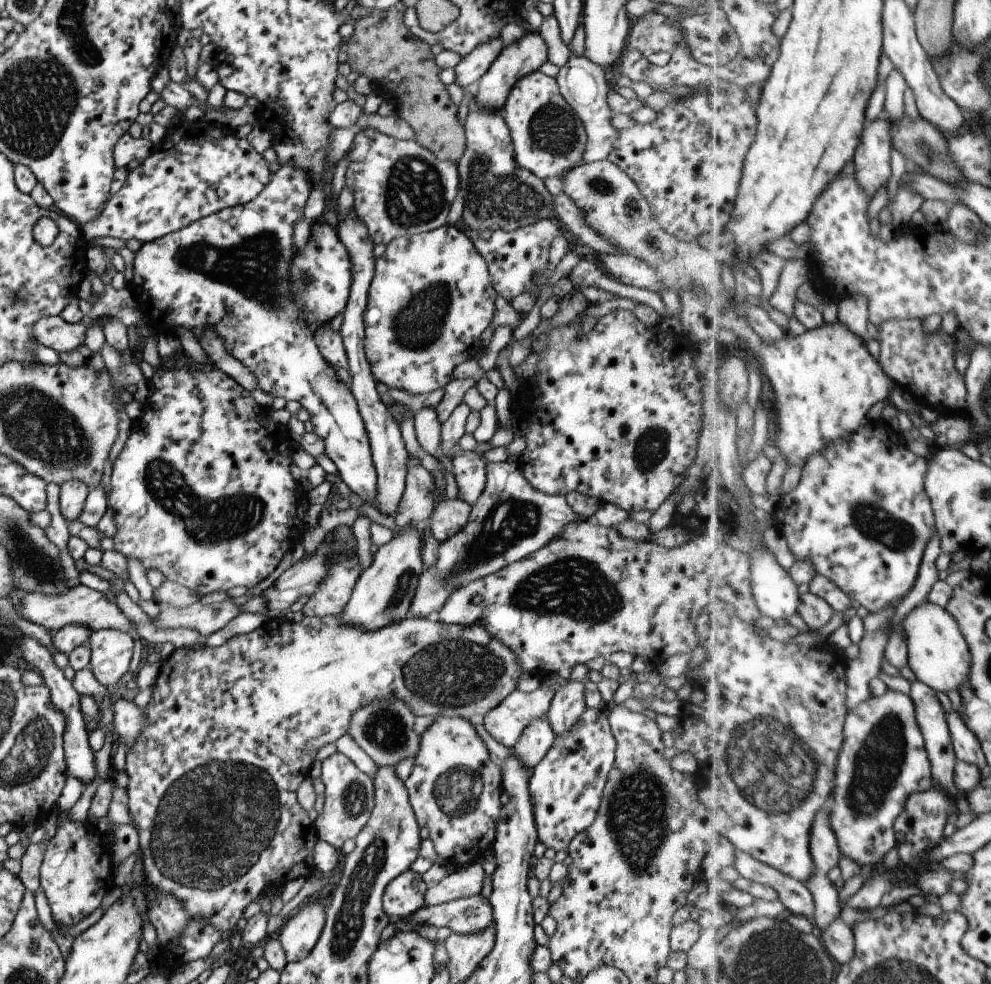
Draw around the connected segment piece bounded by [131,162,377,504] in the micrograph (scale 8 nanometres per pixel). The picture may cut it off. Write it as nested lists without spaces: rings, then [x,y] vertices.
[[[287,162],[287,164],[281,164],[278,166],[275,172],[270,174],[269,182],[265,185],[265,188],[261,190],[259,194],[251,202],[247,202],[243,206],[234,206],[233,208],[224,208],[219,212],[210,214],[205,218],[200,218],[195,222],[177,230],[177,232],[172,232],[171,234],[166,234],[152,240],[151,242],[143,243],[139,246],[135,252],[133,252],[132,260],[132,279],[131,281],[137,285],[137,290],[142,292],[144,295],[145,304],[153,304],[153,310],[155,312],[155,318],[159,316],[161,320],[159,322],[165,322],[167,326],[178,326],[187,330],[191,336],[194,336],[198,341],[203,332],[209,328],[217,334],[217,338],[221,339],[221,342],[226,349],[226,351],[233,357],[239,364],[243,364],[251,374],[253,378],[257,378],[257,388],[269,394],[271,398],[283,398],[283,400],[295,400],[299,402],[301,408],[307,410],[309,414],[309,422],[313,426],[313,433],[315,433],[324,444],[324,454],[327,458],[335,464],[335,468],[338,471],[338,476],[341,481],[343,481],[349,490],[353,494],[357,494],[361,500],[365,503],[373,502],[373,494],[377,494],[377,475],[375,474],[375,469],[371,460],[371,452],[369,452],[369,439],[367,438],[367,433],[365,432],[365,427],[363,426],[363,421],[357,412],[357,404],[351,396],[351,391],[347,386],[343,386],[343,381],[337,380],[335,378],[335,369],[319,354],[319,349],[315,346],[313,342],[314,330],[311,330],[309,326],[305,326],[305,320],[303,320],[303,314],[301,310],[295,306],[293,302],[293,296],[289,292],[289,266],[291,266],[291,258],[293,258],[293,224],[297,222],[297,219],[302,218],[303,206],[305,206],[305,200],[309,196],[309,191],[311,188],[311,183],[309,182],[309,176],[305,170],[297,170],[297,166],[293,166],[293,162]]]

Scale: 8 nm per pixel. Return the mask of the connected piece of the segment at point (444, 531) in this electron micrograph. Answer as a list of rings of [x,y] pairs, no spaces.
[[[442,499],[433,507],[428,517],[431,536],[437,542],[445,542],[451,536],[457,534],[469,516],[469,504],[457,499]]]

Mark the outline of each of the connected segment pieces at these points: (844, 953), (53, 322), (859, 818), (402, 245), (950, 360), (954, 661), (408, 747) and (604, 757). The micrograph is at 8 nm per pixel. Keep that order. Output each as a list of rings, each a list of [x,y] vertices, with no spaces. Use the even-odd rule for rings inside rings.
[[[842,918],[835,920],[833,924],[829,924],[825,930],[822,930],[821,937],[834,962],[839,966],[845,966],[855,958],[857,954],[855,934]]]
[[[59,315],[37,318],[31,334],[38,344],[55,352],[71,352],[83,343],[84,324],[67,324]]]
[[[889,691],[883,696],[871,695],[865,702],[855,706],[853,710],[848,712],[848,718],[844,726],[845,742],[844,750],[840,754],[839,765],[837,766],[836,785],[832,793],[832,799],[835,800],[835,805],[831,806],[831,828],[837,840],[839,841],[839,848],[841,849],[842,856],[853,860],[859,867],[865,864],[877,864],[879,860],[883,860],[883,856],[898,844],[895,840],[895,822],[897,818],[905,812],[905,804],[909,802],[909,798],[916,792],[927,792],[933,790],[937,786],[937,782],[932,773],[932,762],[929,758],[927,743],[925,742],[924,733],[920,728],[920,723],[917,722],[917,706],[913,702],[911,696],[903,694],[903,692]]]
[[[445,224],[426,233],[407,237],[401,236],[390,240],[386,244],[383,254],[374,259],[374,273],[367,289],[365,310],[363,311],[363,348],[365,360],[370,366],[371,376],[376,382],[381,382],[388,388],[395,388],[395,390],[408,392],[411,395],[427,394],[427,392],[433,392],[437,388],[443,388],[447,382],[452,380],[452,370],[458,364],[473,358],[474,354],[480,349],[481,342],[479,338],[483,330],[491,324],[495,298],[497,298],[497,294],[491,286],[485,260],[475,250],[470,239],[454,225]]]
[[[891,318],[877,328],[881,365],[916,403],[943,415],[964,415],[967,408],[967,388],[964,374],[959,374],[955,368],[957,340],[952,334],[943,333],[939,327],[935,332],[926,333],[922,322],[921,318]]]
[[[927,598],[903,620],[900,627],[907,636],[908,666],[917,680],[945,694],[951,690],[961,690],[969,680],[973,655],[957,619],[949,614],[946,607]]]
[[[381,698],[369,702],[367,706],[361,706],[351,714],[349,730],[347,734],[353,738],[353,742],[371,758],[375,766],[395,766],[401,758],[414,757],[419,748],[419,735],[413,731],[413,719],[415,716],[409,712],[409,708],[401,700],[393,698]]]
[[[586,708],[569,730],[554,736],[553,744],[531,770],[527,782],[537,842],[555,853],[565,851],[571,838],[595,820],[614,752],[615,741],[604,709]]]

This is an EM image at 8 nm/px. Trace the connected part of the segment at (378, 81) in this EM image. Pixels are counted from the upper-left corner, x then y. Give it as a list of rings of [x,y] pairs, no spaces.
[[[399,1],[387,10],[372,10],[370,14],[367,12],[363,16],[355,18],[354,33],[345,43],[346,62],[351,72],[366,76],[375,87],[376,93],[385,102],[392,103],[397,118],[403,118],[407,122],[413,130],[414,140],[417,143],[432,152],[437,160],[456,164],[461,158],[465,144],[463,125],[457,120],[456,116],[457,107],[449,99],[449,94],[445,91],[445,85],[437,78],[441,69],[435,64],[434,55],[429,51],[430,45],[414,37],[403,26],[404,10],[405,6]]]

